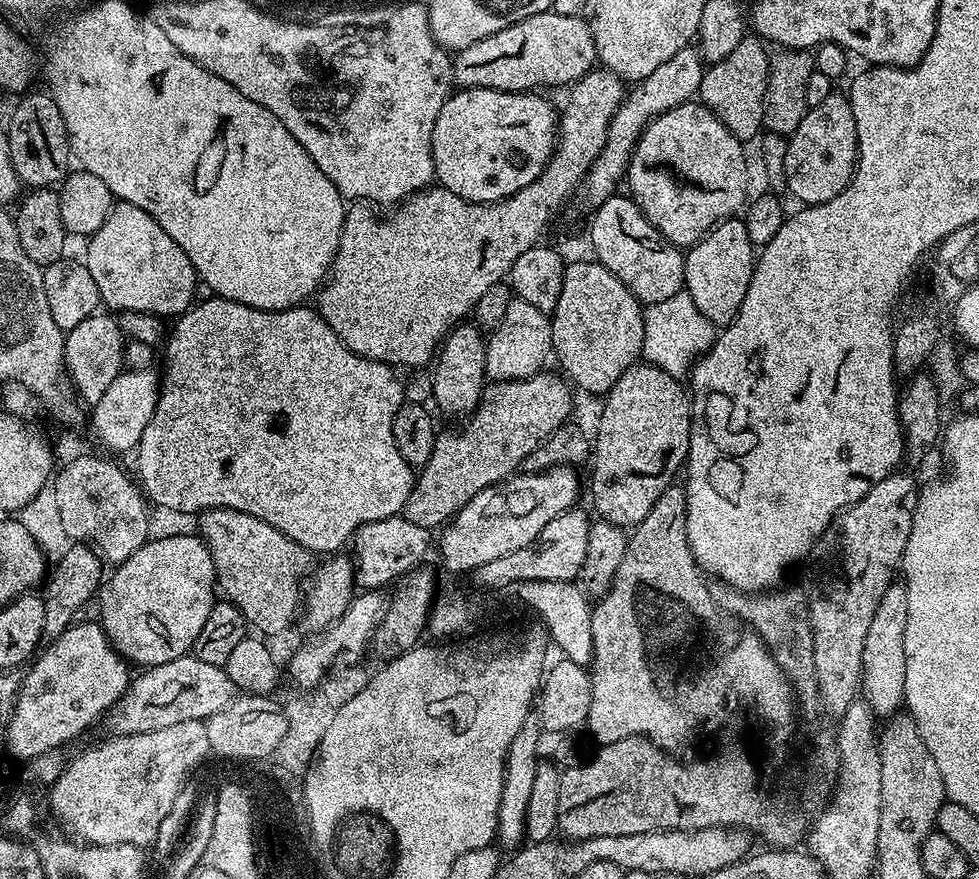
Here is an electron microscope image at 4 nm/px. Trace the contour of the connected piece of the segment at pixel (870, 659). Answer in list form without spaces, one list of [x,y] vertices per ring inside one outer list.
[[[894,582],[886,590],[886,594],[882,594],[882,602],[878,602],[878,611],[875,612],[874,618],[870,621],[870,630],[866,633],[866,646],[862,646],[862,670],[860,671],[860,686],[862,689],[863,699],[868,701],[868,705],[872,707],[873,713],[877,717],[887,718],[897,711],[904,704],[904,687],[906,686],[906,650],[904,649],[904,631],[906,630],[906,590],[903,583]]]

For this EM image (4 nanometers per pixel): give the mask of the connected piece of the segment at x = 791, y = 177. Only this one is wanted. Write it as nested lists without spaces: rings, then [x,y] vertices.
[[[833,92],[821,105],[809,108],[787,142],[783,158],[785,189],[806,206],[824,204],[836,197],[852,179],[859,153],[857,126],[847,97]]]

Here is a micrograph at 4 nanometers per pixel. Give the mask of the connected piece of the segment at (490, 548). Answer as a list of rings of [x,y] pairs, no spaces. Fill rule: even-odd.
[[[561,466],[545,472],[513,474],[474,494],[439,533],[441,566],[448,572],[472,574],[494,558],[506,558],[506,554],[533,544],[551,520],[577,507],[580,480],[576,472],[575,467]]]

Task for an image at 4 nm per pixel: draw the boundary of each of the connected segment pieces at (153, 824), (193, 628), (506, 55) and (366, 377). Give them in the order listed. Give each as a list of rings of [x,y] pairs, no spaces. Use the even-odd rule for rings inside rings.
[[[178,722],[175,726],[166,726],[163,730],[150,730],[146,734],[129,736],[109,735],[97,748],[88,748],[81,756],[76,756],[64,765],[64,773],[50,786],[52,792],[48,800],[52,803],[52,812],[56,820],[69,832],[69,837],[88,846],[109,848],[119,844],[133,844],[144,850],[152,846],[158,836],[162,820],[169,814],[168,805],[174,805],[172,798],[177,797],[177,784],[185,769],[199,759],[204,752],[204,729],[199,724]]]
[[[199,535],[160,536],[157,540],[156,537],[150,538],[138,550],[134,550],[134,554],[126,558],[126,562],[115,565],[103,581],[98,593],[98,623],[116,652],[133,665],[140,664],[139,667],[145,669],[162,666],[162,662],[174,662],[174,658],[182,658],[191,653],[192,644],[202,631],[202,625],[206,618],[210,618],[215,578],[216,567],[210,558],[208,547]]]
[[[553,10],[539,12],[498,34],[490,34],[470,46],[459,49],[452,56],[452,79],[457,89],[493,88],[499,92],[527,92],[571,86],[587,72],[597,67],[596,47],[592,37],[592,25],[583,15],[563,16]]]
[[[215,294],[209,300],[193,303],[188,311],[175,321],[168,345],[164,348],[164,376],[159,377],[160,393],[146,430],[134,449],[136,468],[140,471],[139,487],[153,505],[169,508],[172,512],[199,514],[210,508],[229,508],[250,514],[262,522],[270,522],[274,530],[286,534],[298,546],[313,554],[336,554],[349,543],[364,524],[403,513],[404,503],[412,489],[414,468],[398,454],[394,446],[394,414],[406,401],[401,377],[395,376],[387,364],[354,354],[340,341],[338,334],[320,317],[312,306],[297,306],[281,312],[267,312],[246,306],[242,302],[227,300]]]

